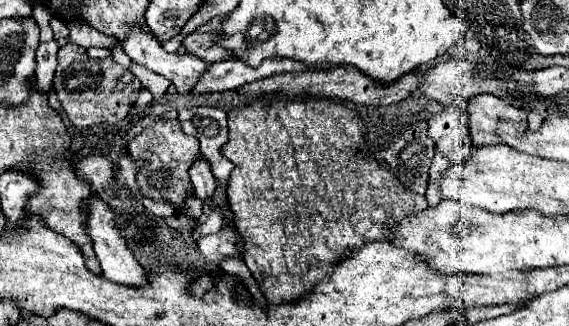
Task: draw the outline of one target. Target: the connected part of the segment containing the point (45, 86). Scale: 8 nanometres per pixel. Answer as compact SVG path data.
M48 41L40 43L36 49L36 85L42 91L48 91L52 87L52 77L56 71L56 53L58 53L58 43Z

